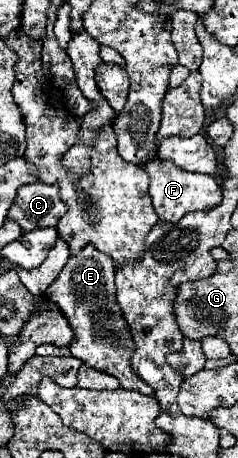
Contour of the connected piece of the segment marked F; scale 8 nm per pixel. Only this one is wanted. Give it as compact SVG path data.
M154 158L152 162L148 162L144 166L144 170L150 176L150 196L152 196L152 204L154 204L154 210L160 220L178 222L188 212L212 208L218 202L222 202L222 190L212 176L186 172L186 170L174 166L174 162L166 162L162 158Z

